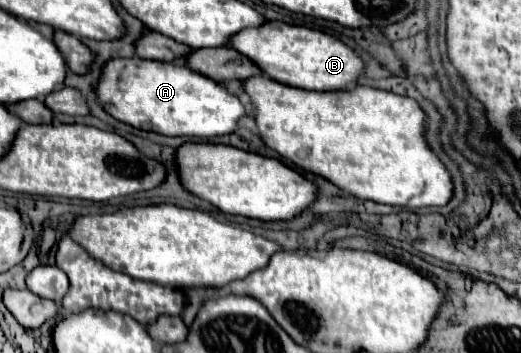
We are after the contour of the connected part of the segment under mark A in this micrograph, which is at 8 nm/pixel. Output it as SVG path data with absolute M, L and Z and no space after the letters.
M113 59L103 69L103 75L97 83L97 95L101 105L109 115L115 119L129 123L143 131L155 131L169 137L217 137L217 135L231 135L239 127L239 119L247 117L245 107L241 101L227 93L225 87L197 71L189 69L181 63L157 63L147 59Z

